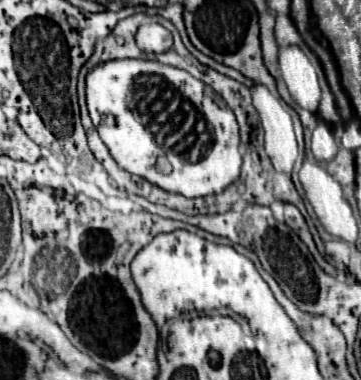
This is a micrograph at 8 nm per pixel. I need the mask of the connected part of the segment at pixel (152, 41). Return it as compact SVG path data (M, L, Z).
M157 22L141 24L135 34L135 40L137 40L137 46L143 48L143 52L155 52L155 54L169 50L173 44L171 32Z

